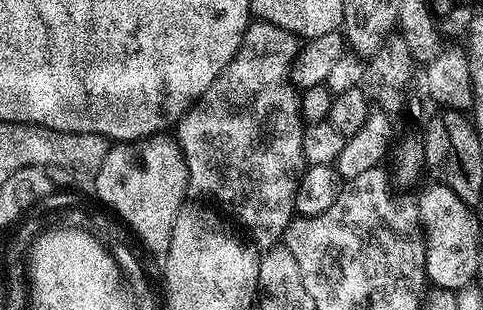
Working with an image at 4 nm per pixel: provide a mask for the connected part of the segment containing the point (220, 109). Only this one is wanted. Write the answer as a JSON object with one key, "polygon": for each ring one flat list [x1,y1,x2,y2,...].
{"polygon":[[254,20,235,59,227,63,215,83,175,126,175,140,181,146,189,172,188,192,214,201,209,203,222,214,230,213,249,232,248,240,261,251,274,248,284,238,285,228,295,216,295,191,307,168,303,153,306,122,301,114,302,94,290,77,298,50,296,33,270,21]]}

